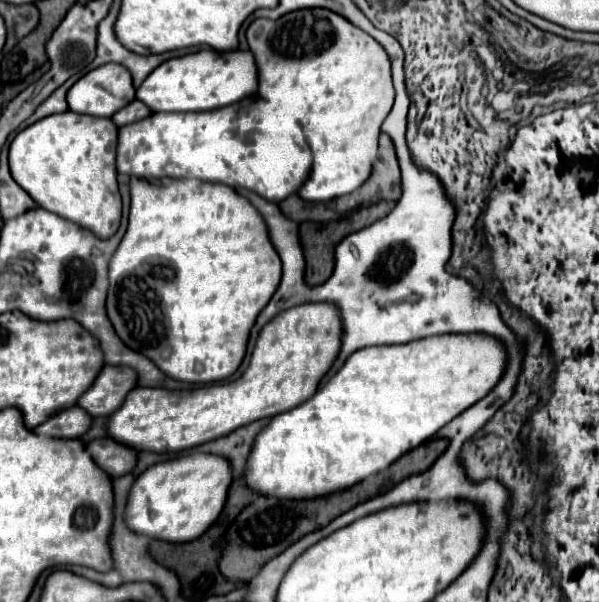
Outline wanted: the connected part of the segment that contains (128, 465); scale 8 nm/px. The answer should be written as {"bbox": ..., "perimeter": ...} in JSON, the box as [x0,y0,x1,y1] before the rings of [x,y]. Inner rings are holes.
{"bbox":[85,439,137,477],"perimeter":[[[95,439],[87,443],[85,449],[95,465],[101,467],[109,477],[121,477],[135,467],[137,451],[127,451],[125,447],[119,447],[119,443],[111,443],[109,439]]]}

